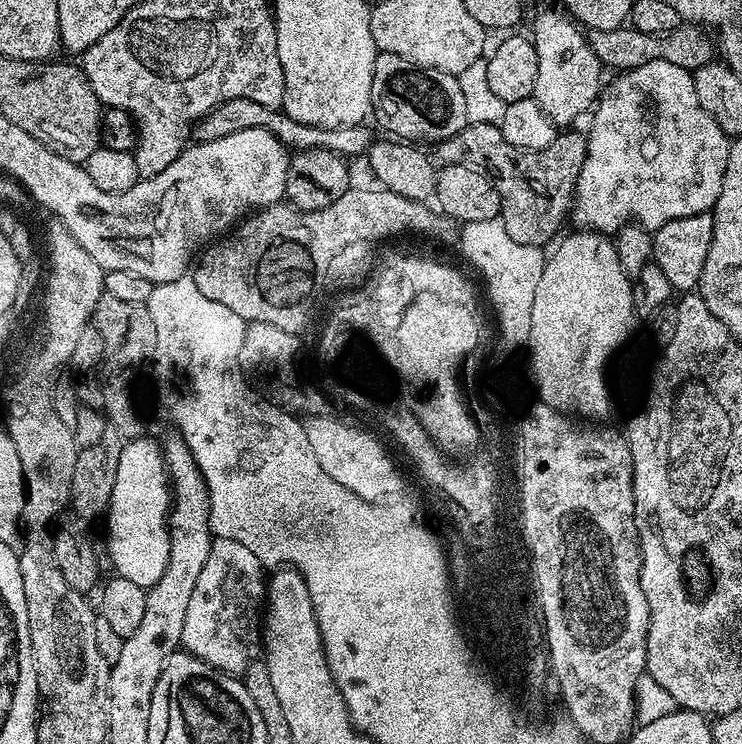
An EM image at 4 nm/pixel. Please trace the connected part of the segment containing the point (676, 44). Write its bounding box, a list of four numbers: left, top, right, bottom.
[587,26,714,73]

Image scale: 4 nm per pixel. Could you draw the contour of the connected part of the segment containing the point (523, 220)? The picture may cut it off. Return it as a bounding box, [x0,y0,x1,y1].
[435,123,588,248]

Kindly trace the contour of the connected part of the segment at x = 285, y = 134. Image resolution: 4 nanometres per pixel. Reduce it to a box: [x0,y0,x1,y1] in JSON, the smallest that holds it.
[194,98,374,158]

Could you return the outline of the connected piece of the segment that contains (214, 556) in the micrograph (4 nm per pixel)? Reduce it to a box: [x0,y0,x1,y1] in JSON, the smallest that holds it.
[180,538,266,677]

